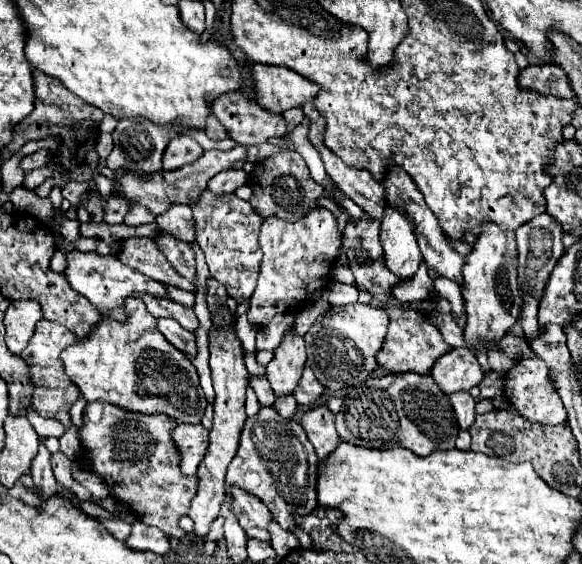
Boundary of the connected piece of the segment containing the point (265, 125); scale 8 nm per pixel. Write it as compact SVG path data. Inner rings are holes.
M225 93L213 105L211 113L227 127L229 137L239 145L261 145L271 137L285 137L287 125L283 115L263 109L255 99Z

